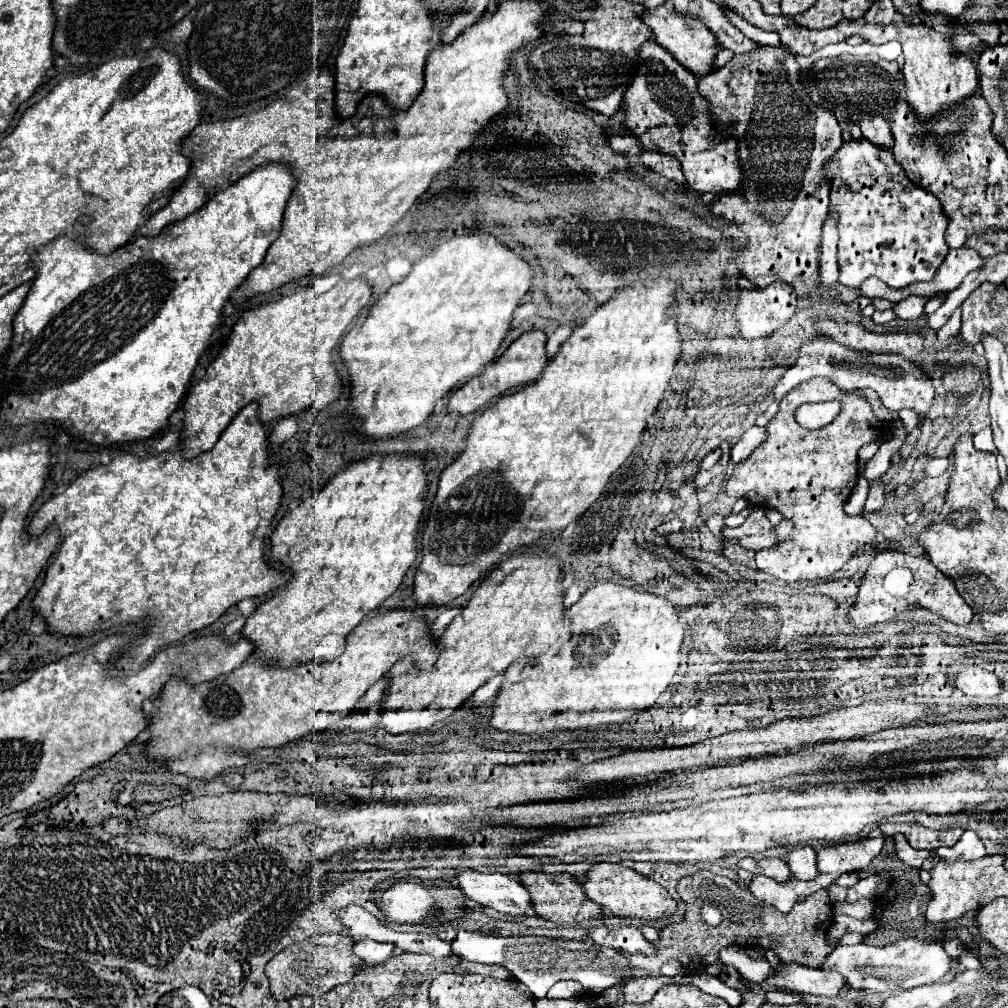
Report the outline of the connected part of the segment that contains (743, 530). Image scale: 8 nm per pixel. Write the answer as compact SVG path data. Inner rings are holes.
M756 508L756 510L750 512L750 516L746 518L744 524L740 524L740 526L736 526L736 528L724 526L724 528L722 528L722 534L724 534L726 538L730 538L730 540L738 540L738 538L742 538L742 536L764 534L764 532L769 532L771 530L774 530L776 533L776 528L778 528L778 526L773 528L771 523L768 522L764 510L762 510L762 508Z

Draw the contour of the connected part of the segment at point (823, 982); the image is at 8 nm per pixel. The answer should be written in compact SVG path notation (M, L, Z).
M780 962L776 970L776 976L768 980L774 988L784 988L788 992L800 992L800 994L816 994L816 996L836 996L844 984L844 976L840 976L834 970L822 970L822 968L808 968L800 964L784 964Z

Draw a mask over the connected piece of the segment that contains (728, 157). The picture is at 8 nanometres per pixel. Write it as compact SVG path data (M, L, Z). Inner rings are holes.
M654 40L638 48L640 68L630 82L622 108L626 112L626 128L636 136L644 150L658 150L676 156L682 164L686 184L698 194L722 194L740 188L738 142L724 140L716 134L708 114L708 104L696 92L696 76L680 66L670 52L664 52Z

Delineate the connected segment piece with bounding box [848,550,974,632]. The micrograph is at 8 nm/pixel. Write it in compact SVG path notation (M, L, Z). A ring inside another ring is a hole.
M894 550L882 552L872 560L870 568L866 570L858 586L858 596L848 612L848 620L856 630L864 632L878 622L890 622L898 618L904 610L914 606L936 612L944 620L960 626L966 626L974 620L974 610L956 592L954 582L948 576L944 576L936 566L932 566L932 562L926 556L908 556Z

